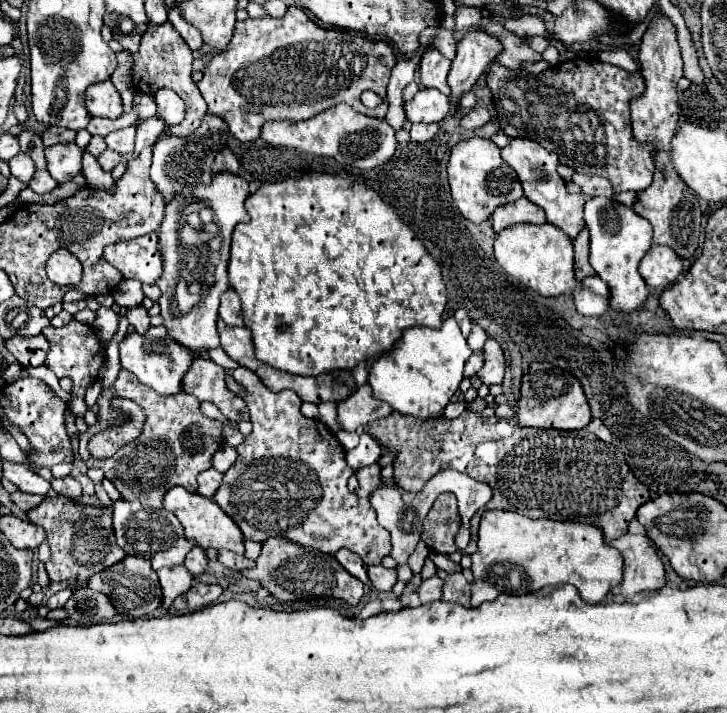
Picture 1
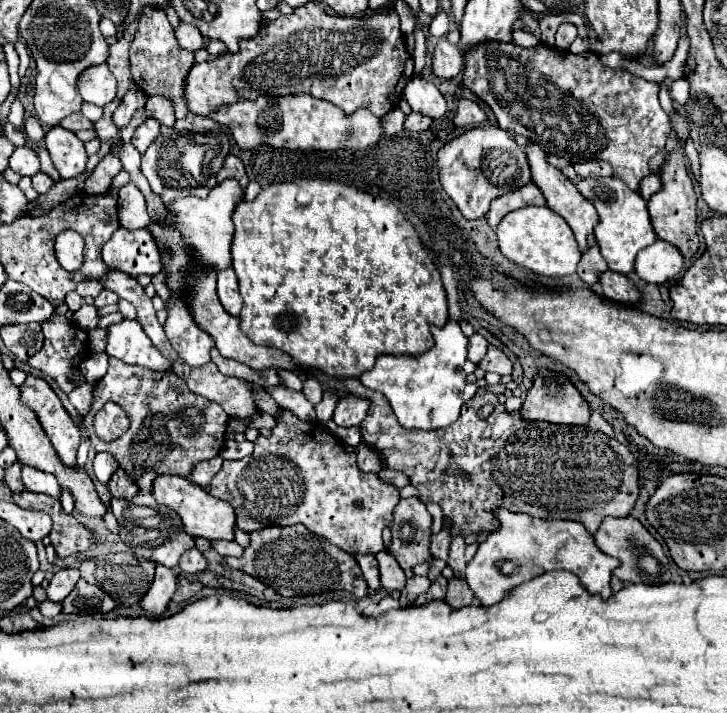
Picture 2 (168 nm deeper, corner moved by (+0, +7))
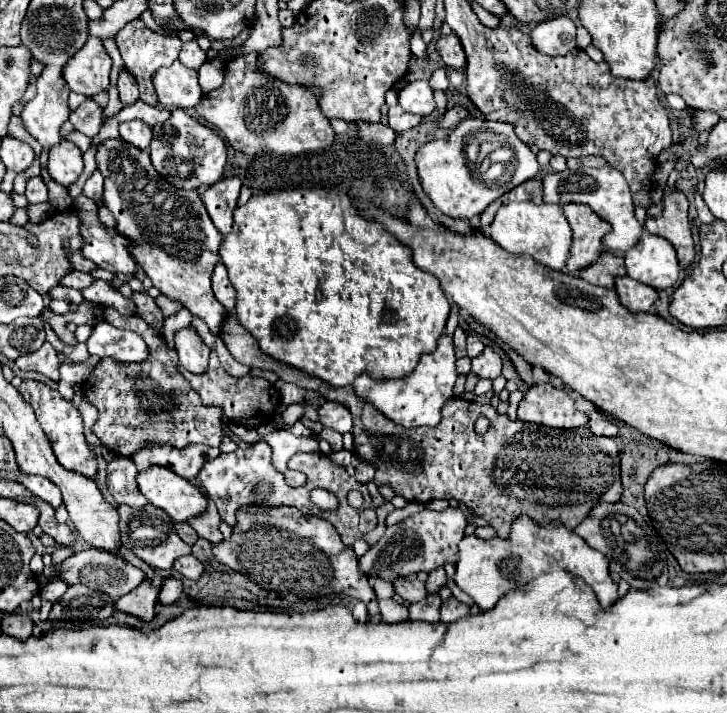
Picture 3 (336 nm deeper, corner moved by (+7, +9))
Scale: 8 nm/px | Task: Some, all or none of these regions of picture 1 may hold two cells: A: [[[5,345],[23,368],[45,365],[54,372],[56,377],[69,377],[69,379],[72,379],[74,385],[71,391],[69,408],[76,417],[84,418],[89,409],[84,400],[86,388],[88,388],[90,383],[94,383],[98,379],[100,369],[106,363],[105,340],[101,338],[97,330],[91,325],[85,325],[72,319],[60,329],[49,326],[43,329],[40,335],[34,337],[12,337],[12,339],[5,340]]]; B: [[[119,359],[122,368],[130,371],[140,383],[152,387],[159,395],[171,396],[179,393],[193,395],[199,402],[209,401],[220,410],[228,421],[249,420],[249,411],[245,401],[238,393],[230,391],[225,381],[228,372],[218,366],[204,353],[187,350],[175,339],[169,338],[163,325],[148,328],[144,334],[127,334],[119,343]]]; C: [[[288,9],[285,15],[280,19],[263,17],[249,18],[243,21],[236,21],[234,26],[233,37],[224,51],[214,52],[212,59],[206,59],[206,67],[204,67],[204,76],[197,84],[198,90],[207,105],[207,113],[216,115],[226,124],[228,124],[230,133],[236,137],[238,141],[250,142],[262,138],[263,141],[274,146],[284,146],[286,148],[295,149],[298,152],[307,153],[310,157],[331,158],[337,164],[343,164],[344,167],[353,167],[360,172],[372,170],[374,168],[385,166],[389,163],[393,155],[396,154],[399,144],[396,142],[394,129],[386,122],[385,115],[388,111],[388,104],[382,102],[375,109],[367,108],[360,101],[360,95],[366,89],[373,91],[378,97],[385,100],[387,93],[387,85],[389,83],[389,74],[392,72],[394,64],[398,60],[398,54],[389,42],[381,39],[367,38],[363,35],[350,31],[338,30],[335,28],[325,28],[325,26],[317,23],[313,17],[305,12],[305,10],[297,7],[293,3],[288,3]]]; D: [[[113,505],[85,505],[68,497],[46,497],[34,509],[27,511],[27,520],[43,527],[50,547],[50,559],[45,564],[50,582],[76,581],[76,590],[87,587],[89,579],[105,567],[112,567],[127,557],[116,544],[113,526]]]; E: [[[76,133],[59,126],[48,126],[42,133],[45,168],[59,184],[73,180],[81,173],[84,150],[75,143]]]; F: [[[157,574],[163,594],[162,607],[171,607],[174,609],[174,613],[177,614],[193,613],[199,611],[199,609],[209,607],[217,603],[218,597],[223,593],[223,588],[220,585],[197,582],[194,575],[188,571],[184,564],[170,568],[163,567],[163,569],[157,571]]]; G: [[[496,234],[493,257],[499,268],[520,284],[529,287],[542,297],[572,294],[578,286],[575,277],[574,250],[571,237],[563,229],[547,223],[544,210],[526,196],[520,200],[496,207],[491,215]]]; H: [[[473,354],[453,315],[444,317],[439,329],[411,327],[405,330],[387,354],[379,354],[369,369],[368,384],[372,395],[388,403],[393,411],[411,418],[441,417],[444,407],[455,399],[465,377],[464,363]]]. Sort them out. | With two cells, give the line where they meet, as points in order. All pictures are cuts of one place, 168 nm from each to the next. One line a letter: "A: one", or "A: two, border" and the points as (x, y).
A: two, border (43, 333), (43, 337), (49, 344), (48, 352), (44, 359), (45, 364)
B: two, border (204, 355), (197, 358), (181, 378), (183, 392)
C: two, border (384, 118), (359, 112), (340, 102), (303, 120), (270, 120), (261, 128), (261, 137)
D: one
E: two, border (74, 141), (57, 142), (45, 148)
F: two, border (195, 580), (188, 590), (183, 591), (173, 599), (170, 606)
G: two, border (546, 222), (542, 224), (527, 222), (511, 224), (497, 234)
H: one

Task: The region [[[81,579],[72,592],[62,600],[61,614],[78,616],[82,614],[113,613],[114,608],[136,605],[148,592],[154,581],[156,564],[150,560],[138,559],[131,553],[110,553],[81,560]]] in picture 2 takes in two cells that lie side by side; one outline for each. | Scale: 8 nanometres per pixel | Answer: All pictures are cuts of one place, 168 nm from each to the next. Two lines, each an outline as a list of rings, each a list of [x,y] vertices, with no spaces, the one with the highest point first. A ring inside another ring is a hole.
[[[110,553],[101,556],[94,556],[81,560],[79,564],[81,579],[111,596],[117,607],[130,607],[136,605],[148,592],[152,581],[154,581],[156,564],[150,560],[138,559],[131,553]]]
[[[78,580],[72,592],[62,600],[61,614],[78,616],[82,614],[113,613],[117,604],[111,596],[104,593],[103,590],[97,588],[95,584],[90,584],[86,580]]]

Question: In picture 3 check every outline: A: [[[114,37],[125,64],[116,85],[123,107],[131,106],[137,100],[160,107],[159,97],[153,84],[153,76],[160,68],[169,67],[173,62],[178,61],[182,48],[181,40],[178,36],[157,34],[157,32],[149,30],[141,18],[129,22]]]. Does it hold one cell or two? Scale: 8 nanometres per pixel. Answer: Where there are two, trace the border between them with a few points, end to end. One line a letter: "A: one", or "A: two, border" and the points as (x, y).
A: two, border (123, 69), (136, 81), (140, 99)

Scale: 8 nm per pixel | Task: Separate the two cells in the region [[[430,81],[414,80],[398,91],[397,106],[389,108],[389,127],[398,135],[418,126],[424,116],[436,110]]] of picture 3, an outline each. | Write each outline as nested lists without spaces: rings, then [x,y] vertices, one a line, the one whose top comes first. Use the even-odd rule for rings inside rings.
[[[409,81],[403,89],[398,91],[398,103],[405,112],[423,117],[429,116],[431,112],[436,110],[436,102],[433,99],[433,95],[430,81]]]
[[[401,105],[389,108],[389,127],[398,135],[409,129],[418,126],[423,120],[423,116],[418,114],[410,114],[402,110]]]

